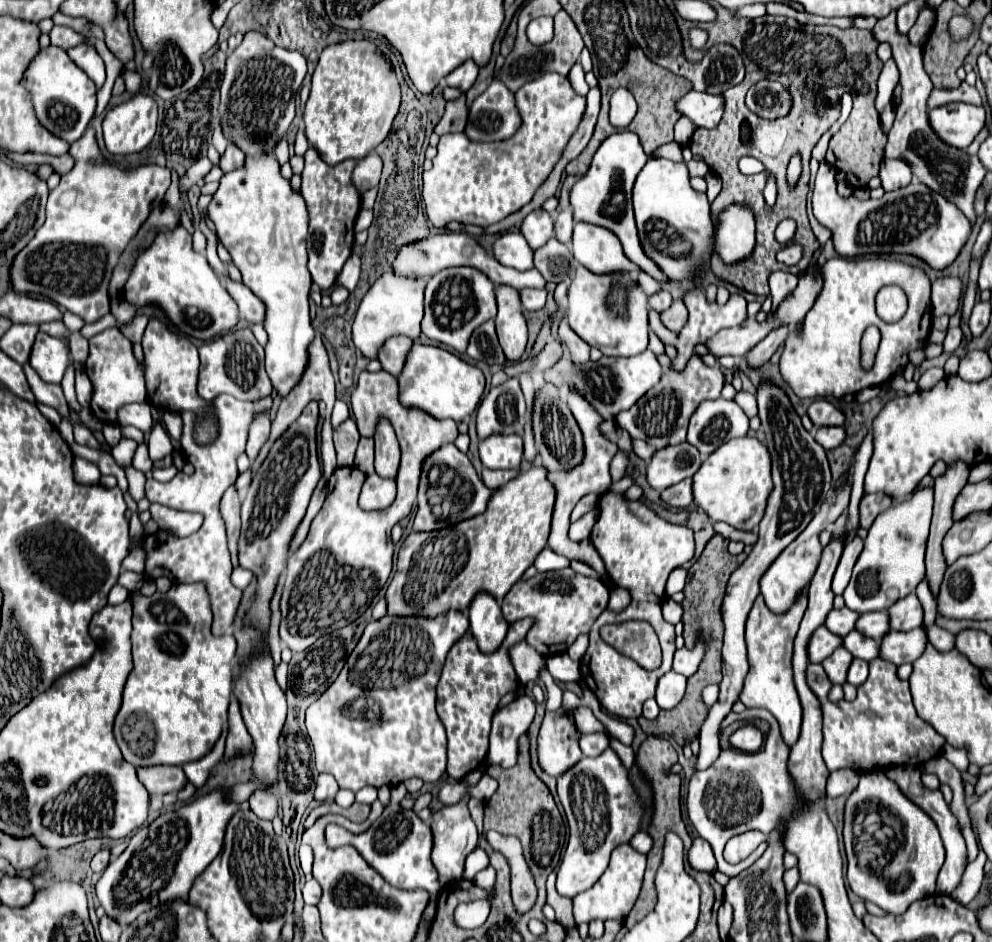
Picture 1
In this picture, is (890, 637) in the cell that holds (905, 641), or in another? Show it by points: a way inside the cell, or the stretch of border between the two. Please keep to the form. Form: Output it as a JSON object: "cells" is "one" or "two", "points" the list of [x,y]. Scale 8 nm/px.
{"cells":"one","points":[[898,639]]}

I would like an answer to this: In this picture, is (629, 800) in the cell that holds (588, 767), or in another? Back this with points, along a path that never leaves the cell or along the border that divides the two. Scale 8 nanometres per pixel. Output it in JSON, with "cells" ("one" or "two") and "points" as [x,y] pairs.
{"cells":"one","points":[[626,793]]}

